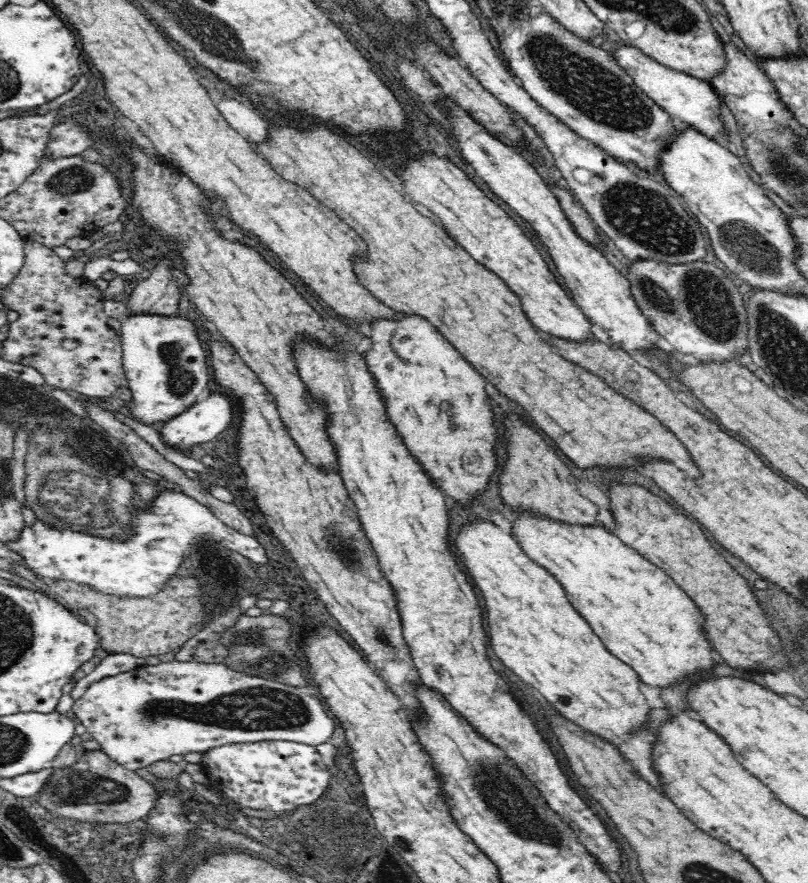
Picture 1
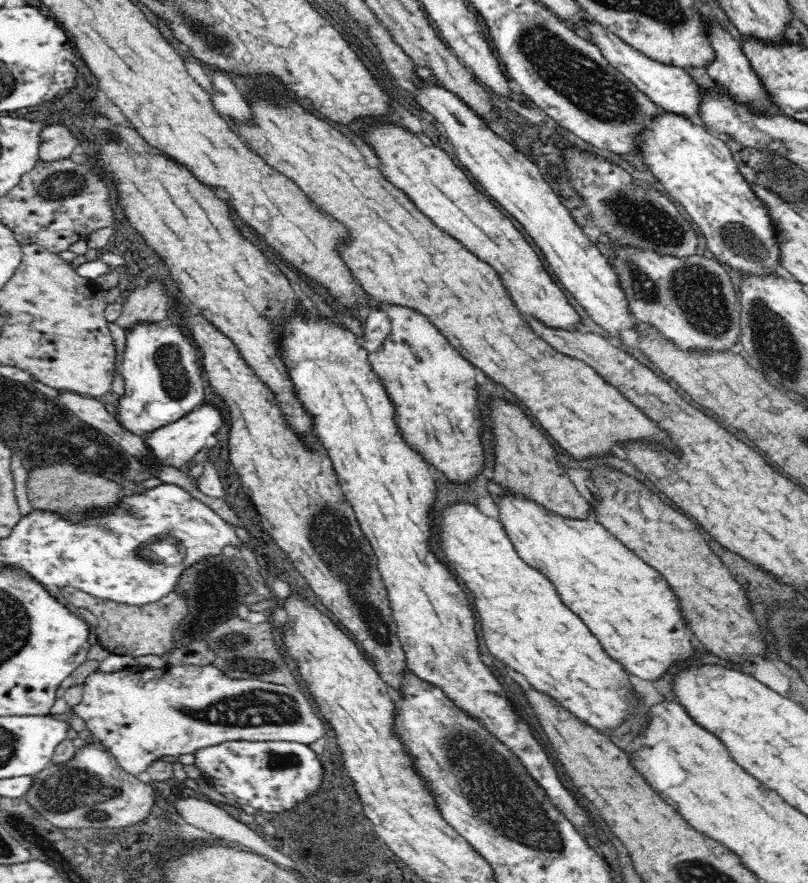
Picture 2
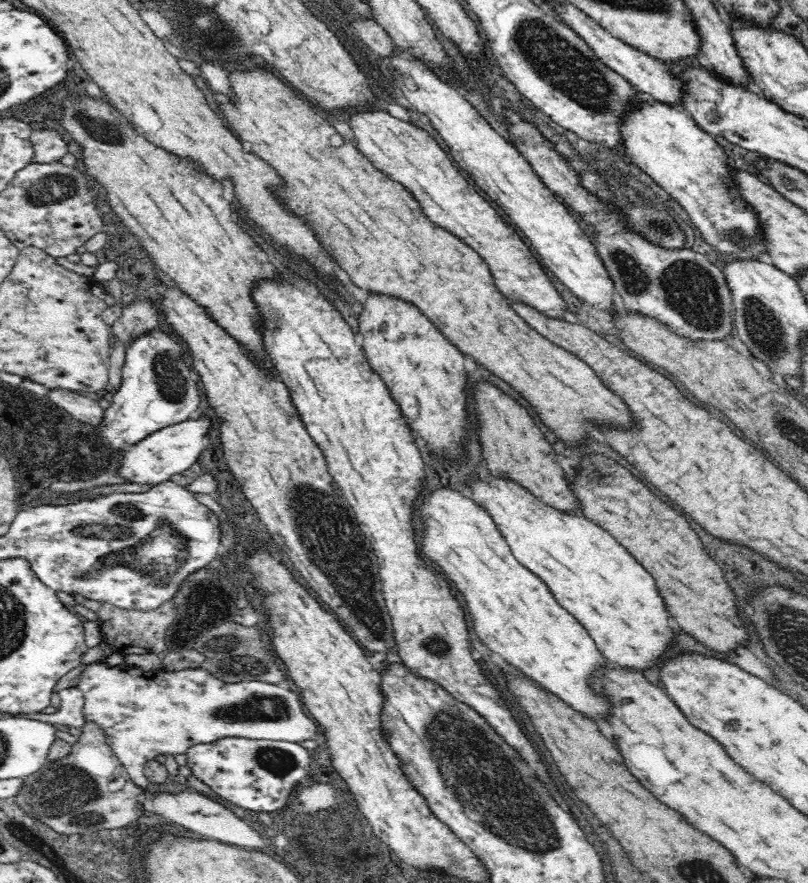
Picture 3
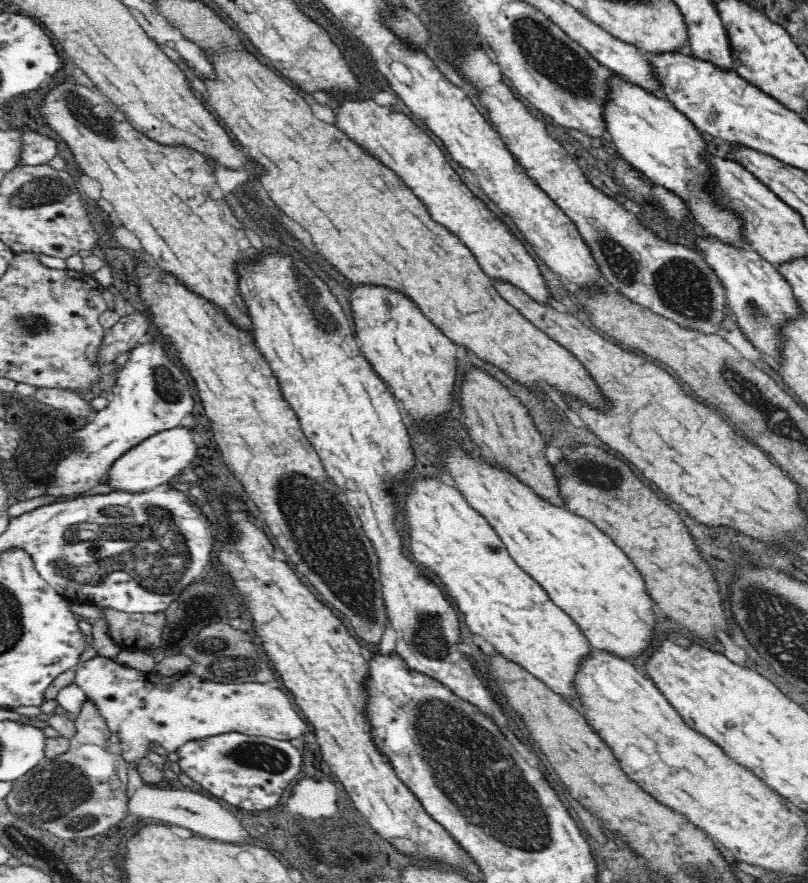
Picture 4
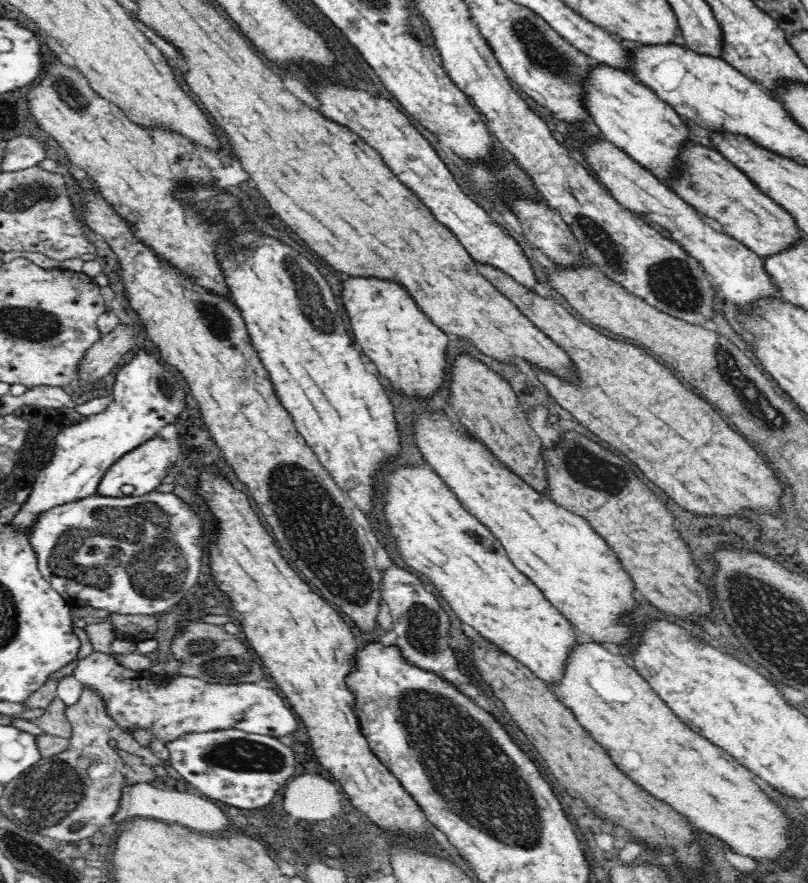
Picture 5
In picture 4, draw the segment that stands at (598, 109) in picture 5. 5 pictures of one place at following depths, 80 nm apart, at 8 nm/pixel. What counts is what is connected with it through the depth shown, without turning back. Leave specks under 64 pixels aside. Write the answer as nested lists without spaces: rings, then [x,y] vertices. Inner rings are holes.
[[[613,73],[606,78],[606,92],[602,119],[617,152],[652,182],[665,186],[687,203],[695,222],[702,226],[705,234],[711,234],[732,246],[749,248],[749,244],[740,237],[740,218],[732,211],[718,209],[702,187],[708,180],[708,167],[702,159],[702,152],[707,152],[708,144],[692,121],[667,99],[619,74]]]

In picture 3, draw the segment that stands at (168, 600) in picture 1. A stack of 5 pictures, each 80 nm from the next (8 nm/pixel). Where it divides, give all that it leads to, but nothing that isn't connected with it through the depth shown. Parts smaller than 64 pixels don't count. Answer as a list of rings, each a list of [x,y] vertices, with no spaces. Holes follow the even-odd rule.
[[[78,594],[72,596],[69,603],[82,604],[82,606],[96,612],[99,618],[98,624],[101,636],[119,655],[148,653],[162,655],[166,646],[166,640],[164,639],[166,638],[166,629],[176,618],[176,607],[174,607],[172,600],[160,605],[158,609],[147,611],[124,610],[110,603],[93,601]]]

